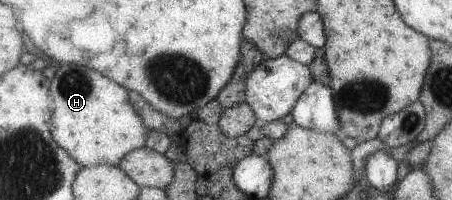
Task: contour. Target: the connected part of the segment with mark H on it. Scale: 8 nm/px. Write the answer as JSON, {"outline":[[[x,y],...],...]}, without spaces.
{"outline":[[[70,63],[58,65],[51,93],[56,107],[52,134],[60,147],[83,167],[120,166],[126,155],[146,146],[149,129],[132,105],[130,93],[102,73]]]}

